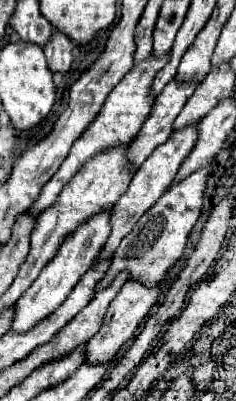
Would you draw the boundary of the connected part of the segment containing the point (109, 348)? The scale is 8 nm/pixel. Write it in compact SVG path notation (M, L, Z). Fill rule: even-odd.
M125 282L125 288L113 298L113 304L109 304L109 312L105 314L105 320L101 322L101 328L97 330L97 336L87 342L85 360L83 364L107 364L113 360L113 356L121 350L121 346L135 334L141 320L147 316L151 306L157 302L159 288L145 288L139 282Z

